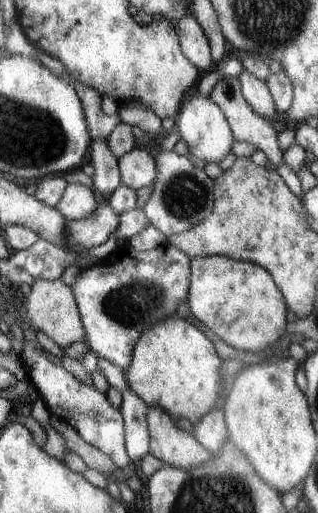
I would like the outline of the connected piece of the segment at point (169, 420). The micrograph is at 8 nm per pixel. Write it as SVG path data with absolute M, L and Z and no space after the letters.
M148 405L146 425L150 435L150 453L155 458L182 469L204 465L212 459L196 437L176 426L175 419L160 405Z

